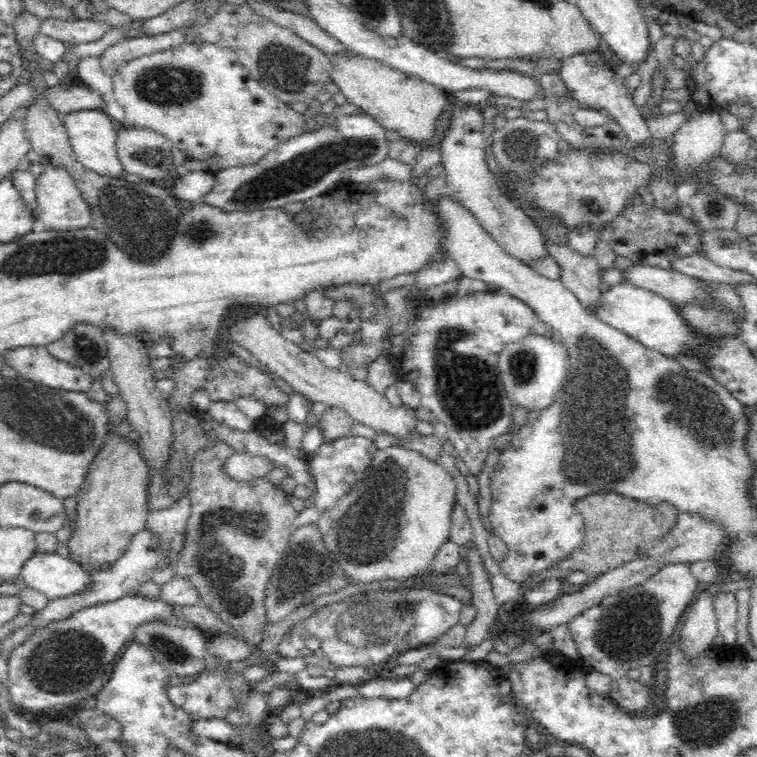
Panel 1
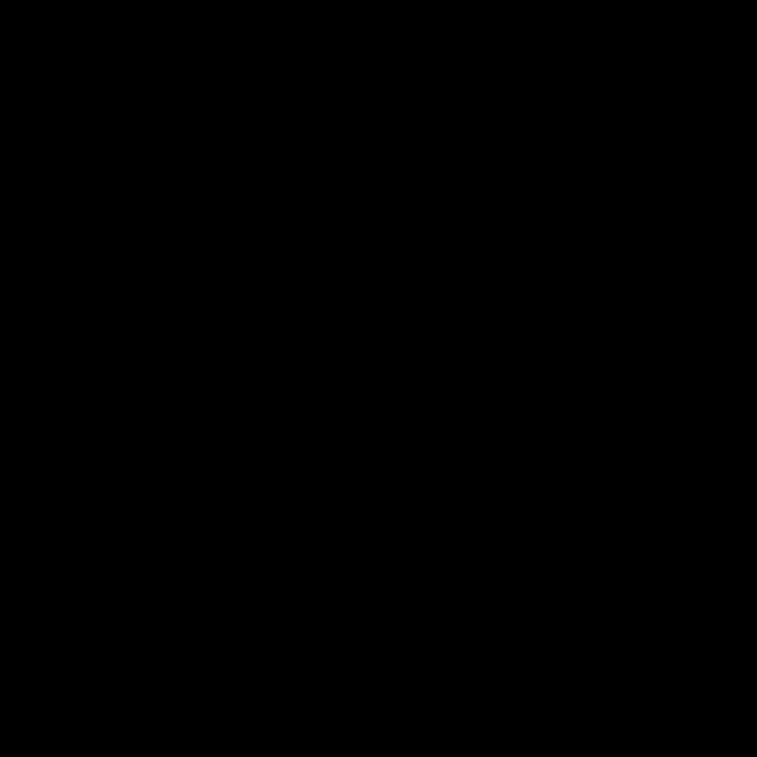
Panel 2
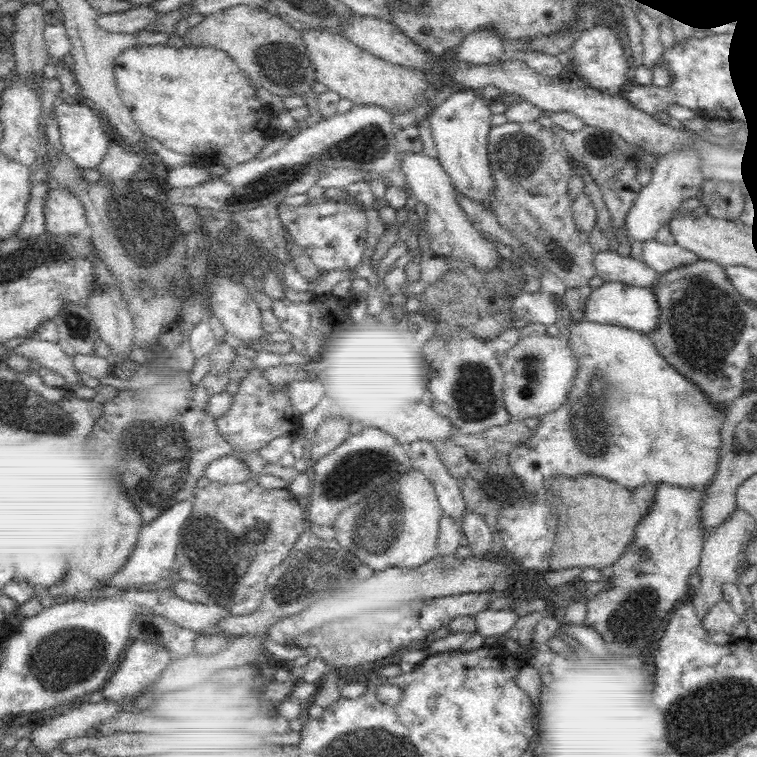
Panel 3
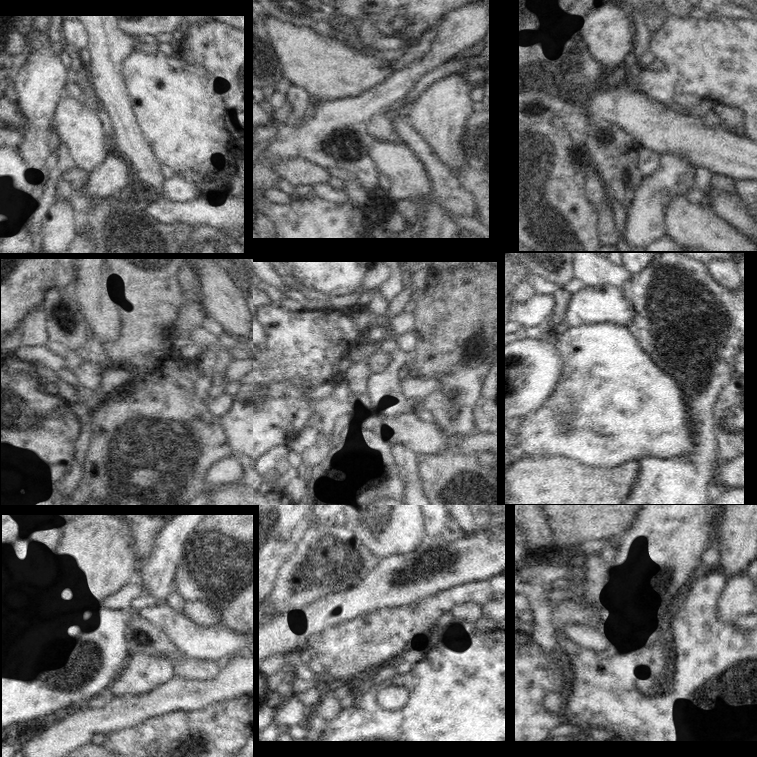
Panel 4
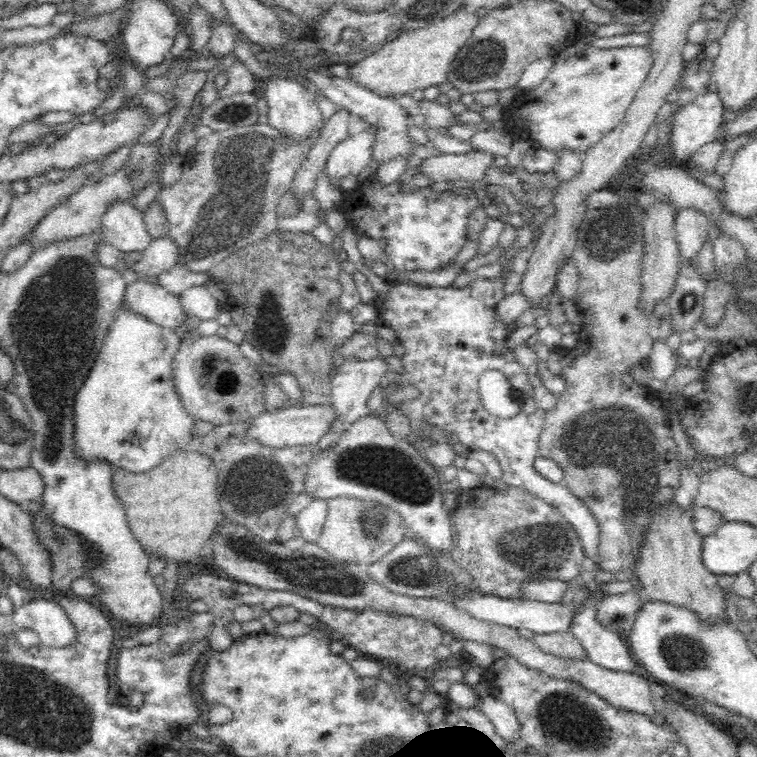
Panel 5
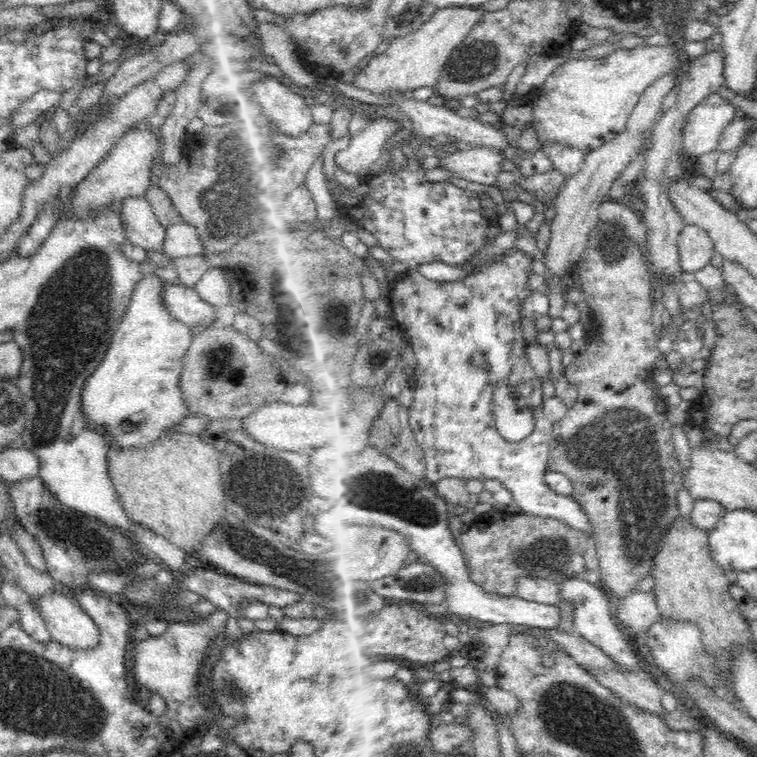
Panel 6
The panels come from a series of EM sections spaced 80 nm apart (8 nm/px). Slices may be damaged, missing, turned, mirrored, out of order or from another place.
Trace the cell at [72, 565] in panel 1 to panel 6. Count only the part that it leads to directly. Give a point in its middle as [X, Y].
[742, 541]

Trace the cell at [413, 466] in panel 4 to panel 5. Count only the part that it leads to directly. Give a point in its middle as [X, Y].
[351, 386]

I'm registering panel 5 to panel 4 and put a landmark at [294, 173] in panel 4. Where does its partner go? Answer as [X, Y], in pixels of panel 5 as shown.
[438, 174]

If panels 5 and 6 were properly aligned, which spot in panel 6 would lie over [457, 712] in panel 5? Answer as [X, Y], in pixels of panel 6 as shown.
[464, 699]

